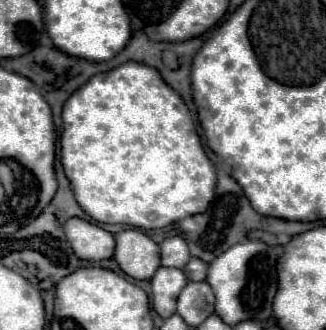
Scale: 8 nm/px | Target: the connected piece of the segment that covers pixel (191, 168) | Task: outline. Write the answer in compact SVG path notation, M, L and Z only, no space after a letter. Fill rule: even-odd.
M125 62L109 72L95 74L69 96L63 106L61 164L79 206L103 224L163 228L205 212L215 192L215 166L201 146L185 102L161 80L155 68L139 62Z

